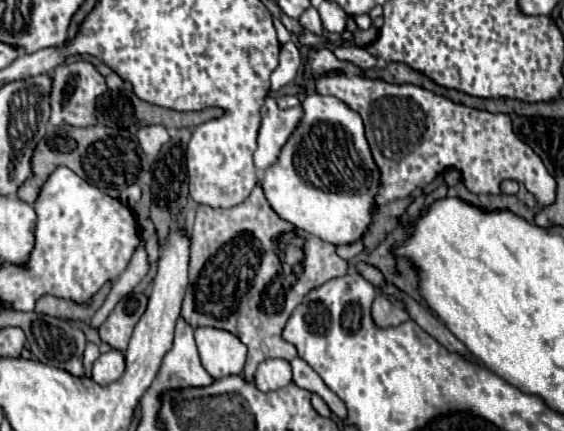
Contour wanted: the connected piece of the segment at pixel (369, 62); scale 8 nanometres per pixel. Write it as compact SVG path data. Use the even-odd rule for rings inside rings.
M353 45L353 47L335 47L333 53L335 53L337 59L349 61L349 63L361 67L361 69L373 69L377 65L377 59L371 53L367 53L365 47L357 47L357 45Z

